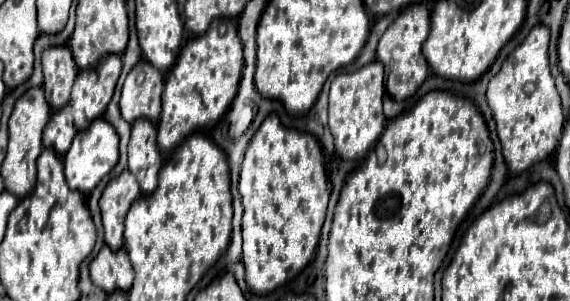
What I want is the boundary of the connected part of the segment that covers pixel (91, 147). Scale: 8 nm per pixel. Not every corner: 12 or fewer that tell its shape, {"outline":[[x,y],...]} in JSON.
{"outline":[[96,119],[64,155],[70,189],[88,195],[118,163],[118,135]]}

